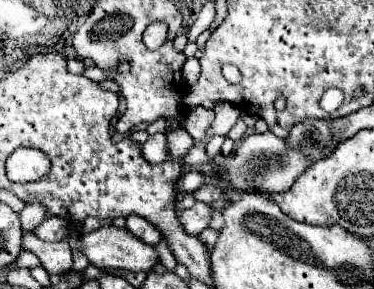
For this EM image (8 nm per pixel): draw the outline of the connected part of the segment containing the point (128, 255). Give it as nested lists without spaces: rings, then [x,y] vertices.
[[[105,225],[81,237],[81,251],[95,267],[111,271],[149,271],[159,265],[159,253],[127,229]]]

